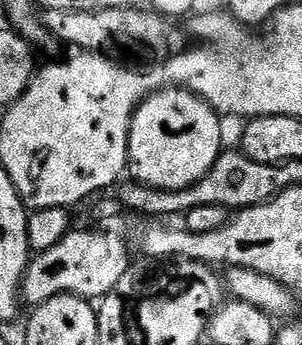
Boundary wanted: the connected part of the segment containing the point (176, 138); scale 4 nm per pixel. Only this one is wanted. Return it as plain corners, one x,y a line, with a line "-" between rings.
174,86
156,90
143,101
135,110
135,117
131,120
129,130
129,172
138,183
162,191
181,191
193,186
205,178
214,168
219,155
224,151
223,128
219,125
220,113
210,108
199,96
194,96
185,88

